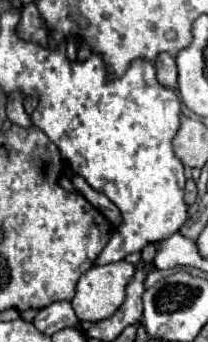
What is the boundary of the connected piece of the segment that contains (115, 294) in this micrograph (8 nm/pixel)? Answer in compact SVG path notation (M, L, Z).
M116 261L116 263L108 263L108 265L102 265L102 267L92 267L88 269L78 285L76 285L76 295L72 299L72 307L78 315L80 321L88 321L88 323L96 323L96 321L102 321L102 319L108 319L116 313L116 309L124 303L124 297L126 297L126 285L130 283L130 279L134 277L136 273L136 265L128 263L128 261Z

